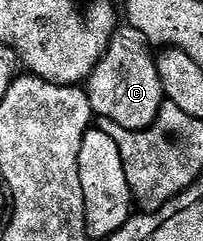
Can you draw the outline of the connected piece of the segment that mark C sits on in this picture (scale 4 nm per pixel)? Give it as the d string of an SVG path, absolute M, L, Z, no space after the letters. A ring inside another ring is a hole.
M122 24L115 30L106 55L84 86L99 119L112 120L125 130L146 130L154 123L164 95L156 54L150 50L153 50L152 43L136 27Z

